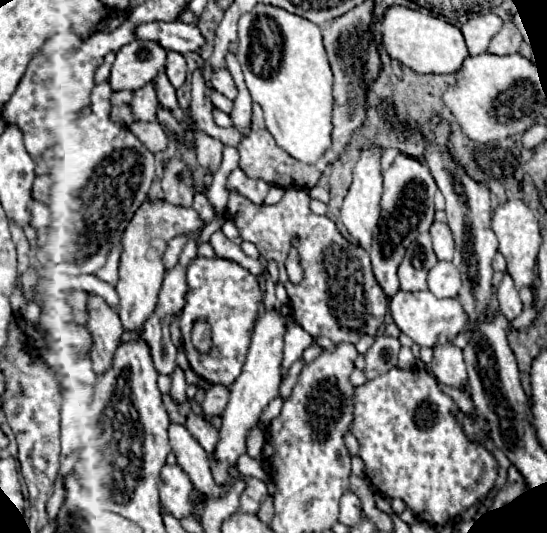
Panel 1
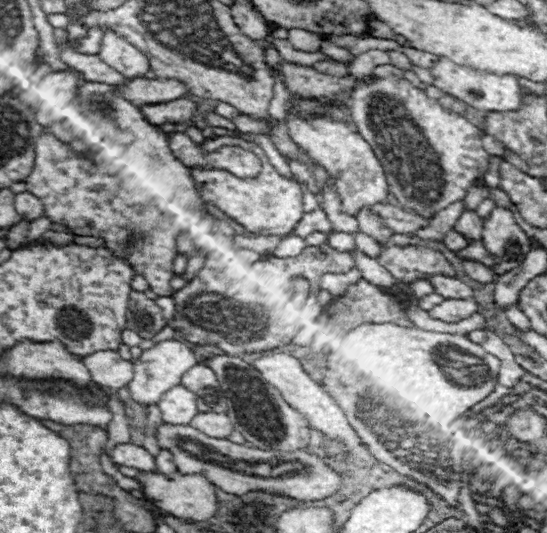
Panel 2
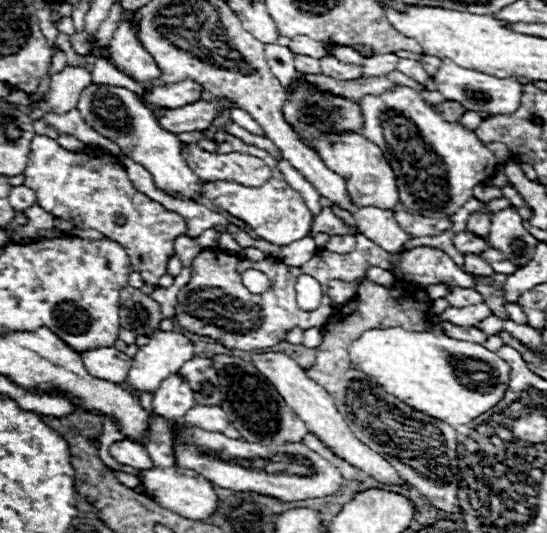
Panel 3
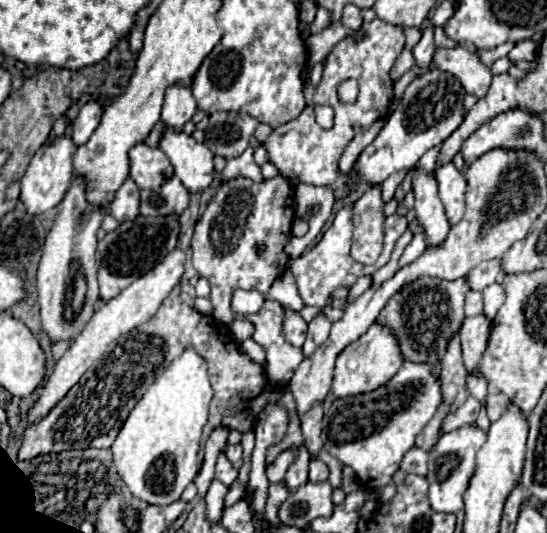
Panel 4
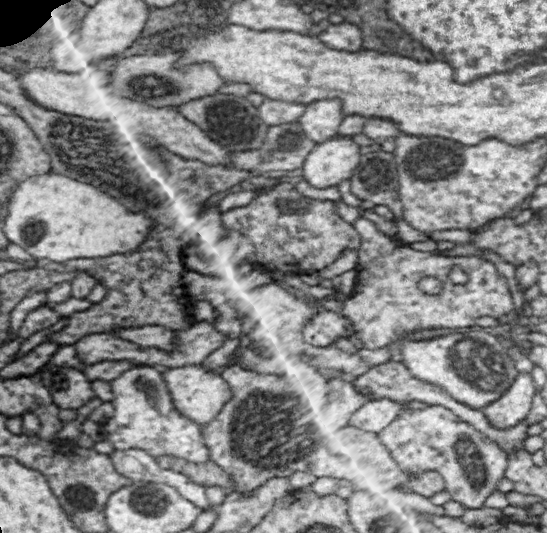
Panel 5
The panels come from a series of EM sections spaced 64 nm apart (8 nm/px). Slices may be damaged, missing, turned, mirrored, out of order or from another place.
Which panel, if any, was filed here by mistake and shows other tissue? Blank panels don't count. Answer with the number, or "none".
none

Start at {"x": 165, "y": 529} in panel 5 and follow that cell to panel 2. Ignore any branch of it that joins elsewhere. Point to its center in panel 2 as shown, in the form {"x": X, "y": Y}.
{"x": 489, "y": 92}

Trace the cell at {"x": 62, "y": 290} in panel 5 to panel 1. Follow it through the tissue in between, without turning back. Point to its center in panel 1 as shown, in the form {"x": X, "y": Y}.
{"x": 224, "y": 83}

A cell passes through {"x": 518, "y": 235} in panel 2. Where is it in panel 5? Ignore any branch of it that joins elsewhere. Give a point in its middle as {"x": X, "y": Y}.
{"x": 69, "y": 388}

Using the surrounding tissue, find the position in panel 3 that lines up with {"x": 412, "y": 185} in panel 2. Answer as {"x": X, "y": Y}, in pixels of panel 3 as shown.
{"x": 419, "y": 190}

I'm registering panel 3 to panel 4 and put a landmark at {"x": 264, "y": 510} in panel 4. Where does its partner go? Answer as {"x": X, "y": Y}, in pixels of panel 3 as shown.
{"x": 517, "y": 273}

